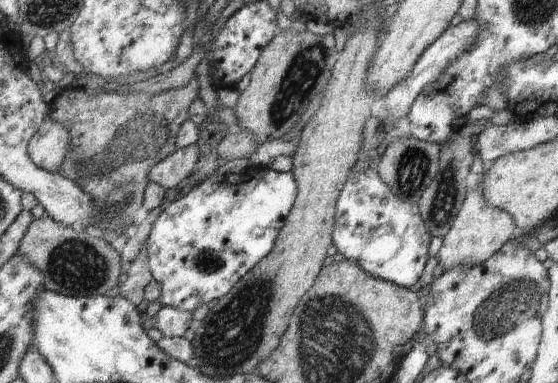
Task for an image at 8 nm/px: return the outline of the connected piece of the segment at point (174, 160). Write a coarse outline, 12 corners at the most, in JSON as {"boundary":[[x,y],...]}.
{"boundary":[[178,149],[157,163],[149,182],[167,192],[180,188],[193,174],[200,150]]}

